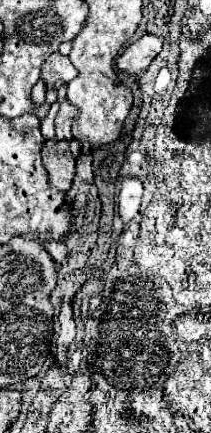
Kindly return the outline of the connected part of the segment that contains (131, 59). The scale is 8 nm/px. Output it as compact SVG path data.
M145 34L123 50L123 54L117 58L115 66L117 66L117 70L121 70L125 74L137 76L147 70L147 66L157 58L159 52L161 52L161 38L157 38L153 34Z

